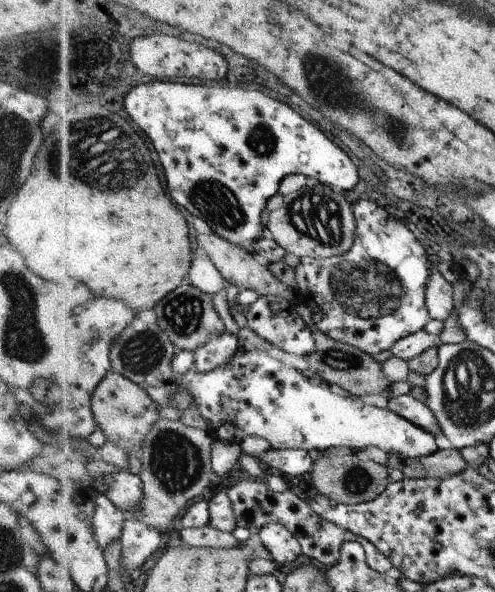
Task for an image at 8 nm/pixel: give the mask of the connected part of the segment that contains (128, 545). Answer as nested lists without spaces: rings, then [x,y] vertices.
[[[133,517],[128,518],[122,538],[122,562],[126,569],[139,571],[158,552],[162,535],[155,527]]]

